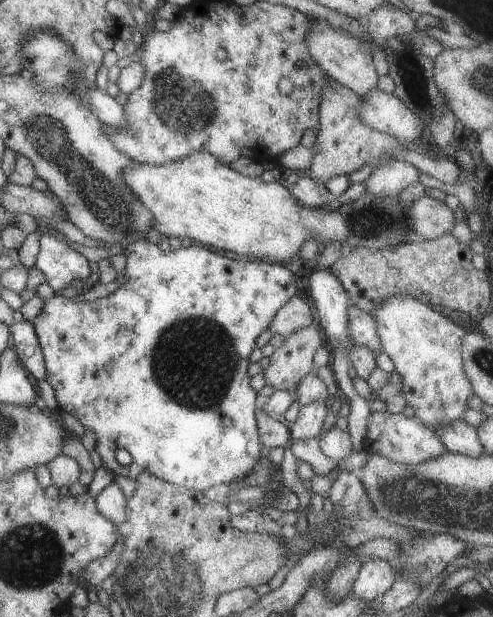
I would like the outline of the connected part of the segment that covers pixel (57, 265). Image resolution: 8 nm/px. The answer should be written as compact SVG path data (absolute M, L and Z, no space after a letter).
M49 233L39 238L33 267L41 271L45 277L44 283L53 292L69 285L85 288L84 281L94 268L82 254L69 247L63 238L58 239Z

